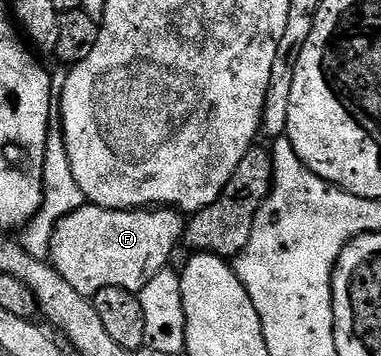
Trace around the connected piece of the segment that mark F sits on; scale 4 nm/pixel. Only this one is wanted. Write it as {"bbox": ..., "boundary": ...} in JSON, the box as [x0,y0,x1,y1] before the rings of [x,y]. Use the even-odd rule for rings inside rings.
{"bbox":[48,204,185,296],"boundary":[[[86,204],[54,228],[48,258],[66,284],[85,296],[111,286],[139,292],[171,263],[168,261],[176,245],[181,245],[185,225],[185,219],[171,208],[107,210]]]}

